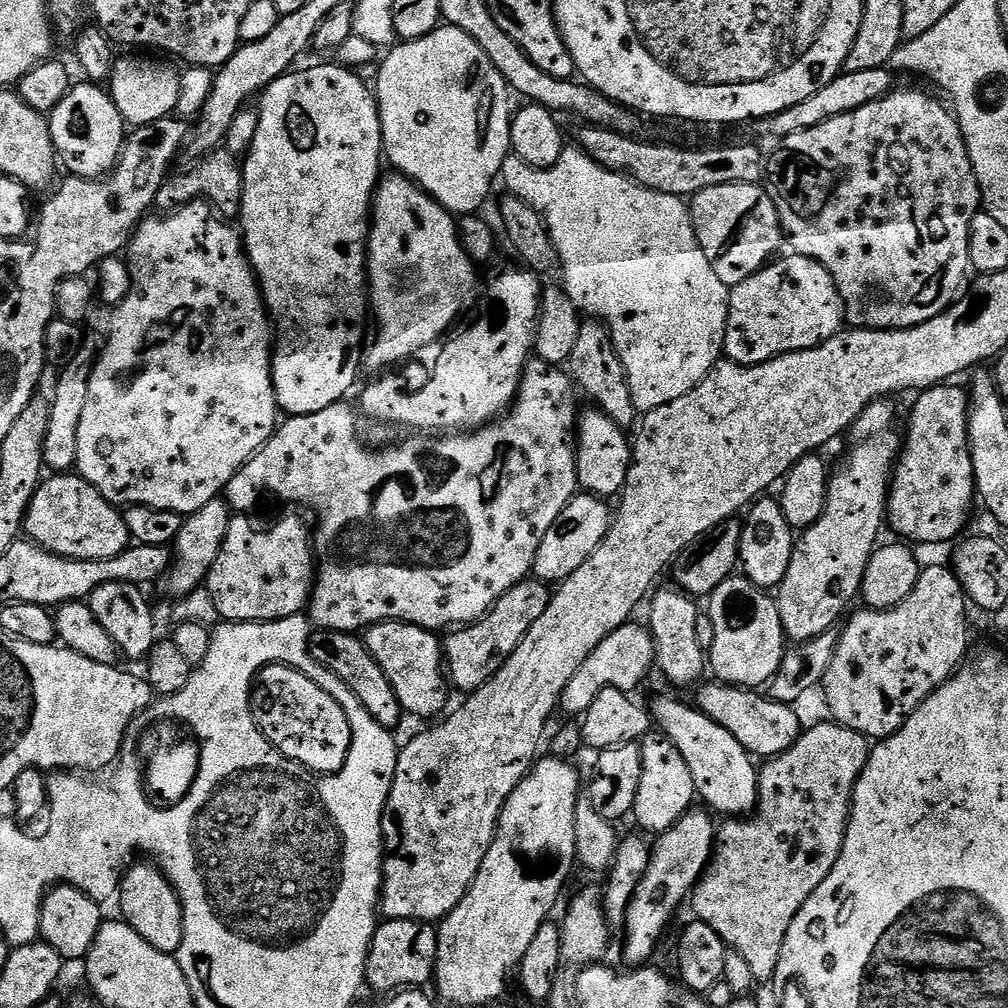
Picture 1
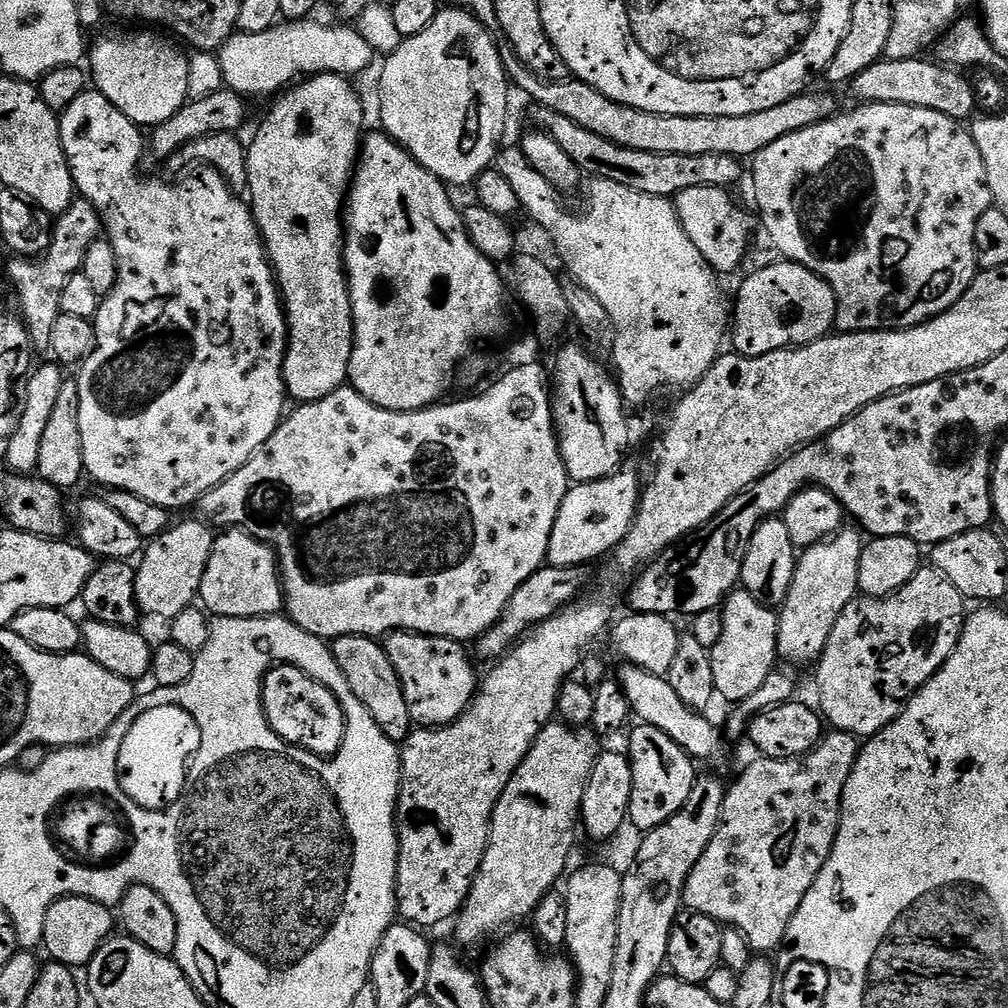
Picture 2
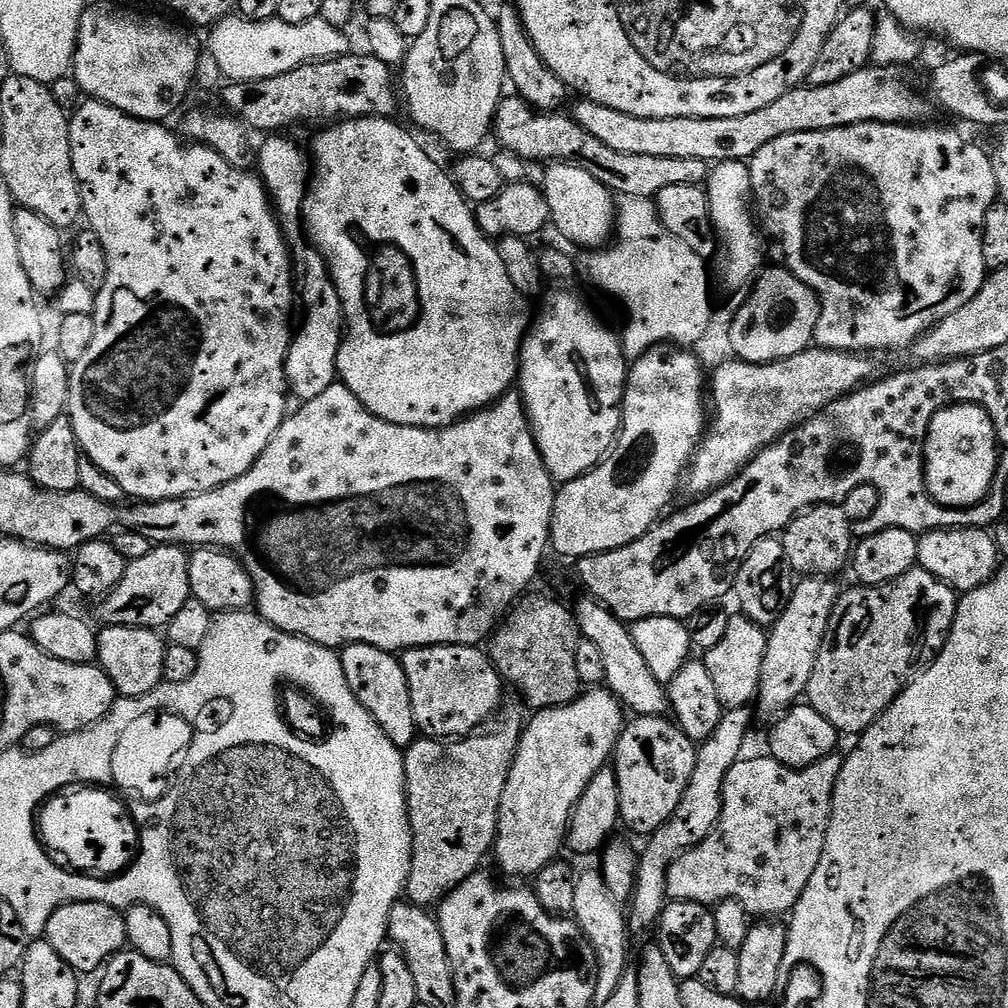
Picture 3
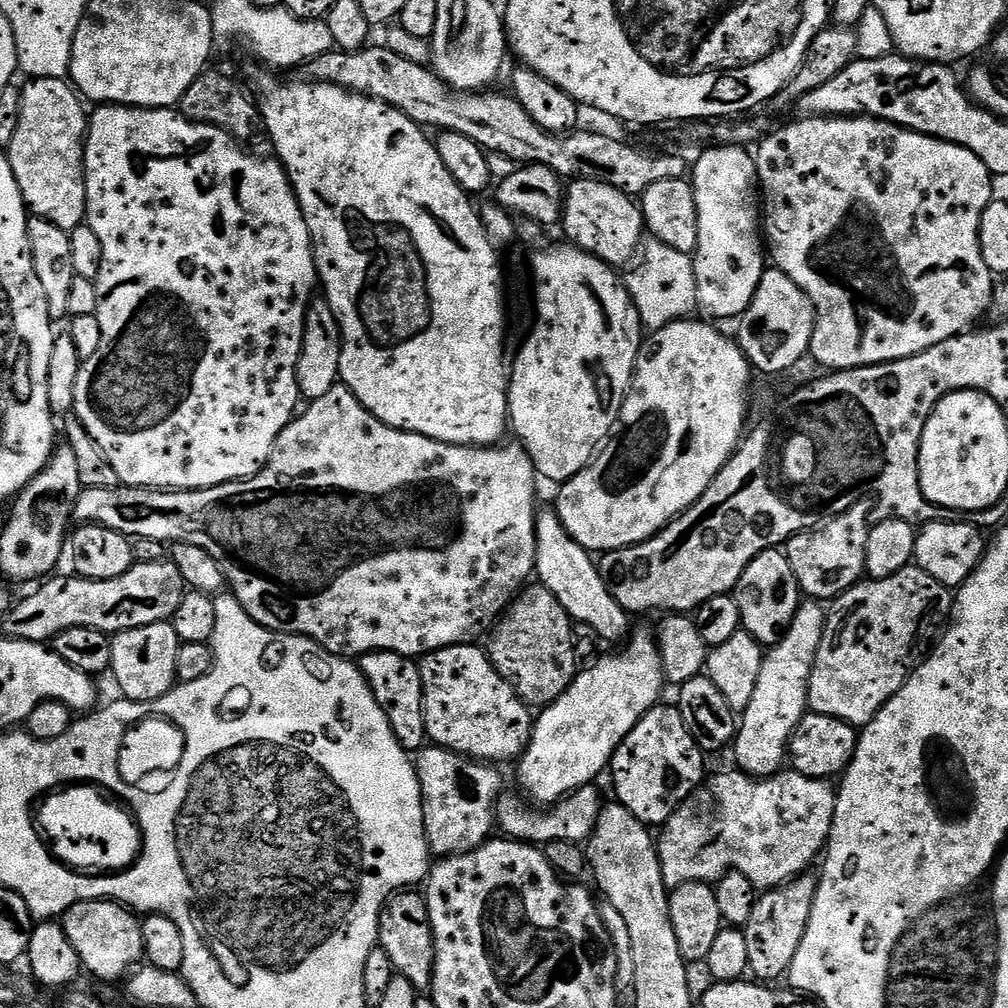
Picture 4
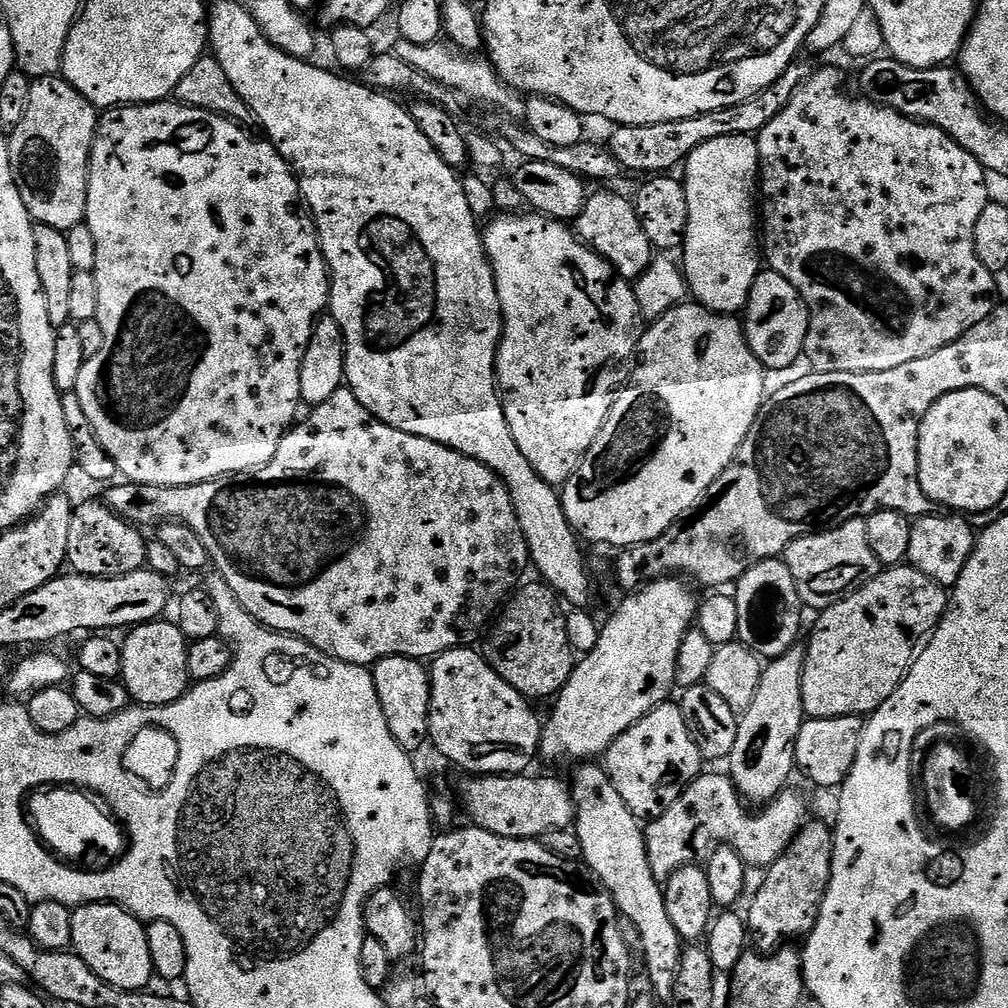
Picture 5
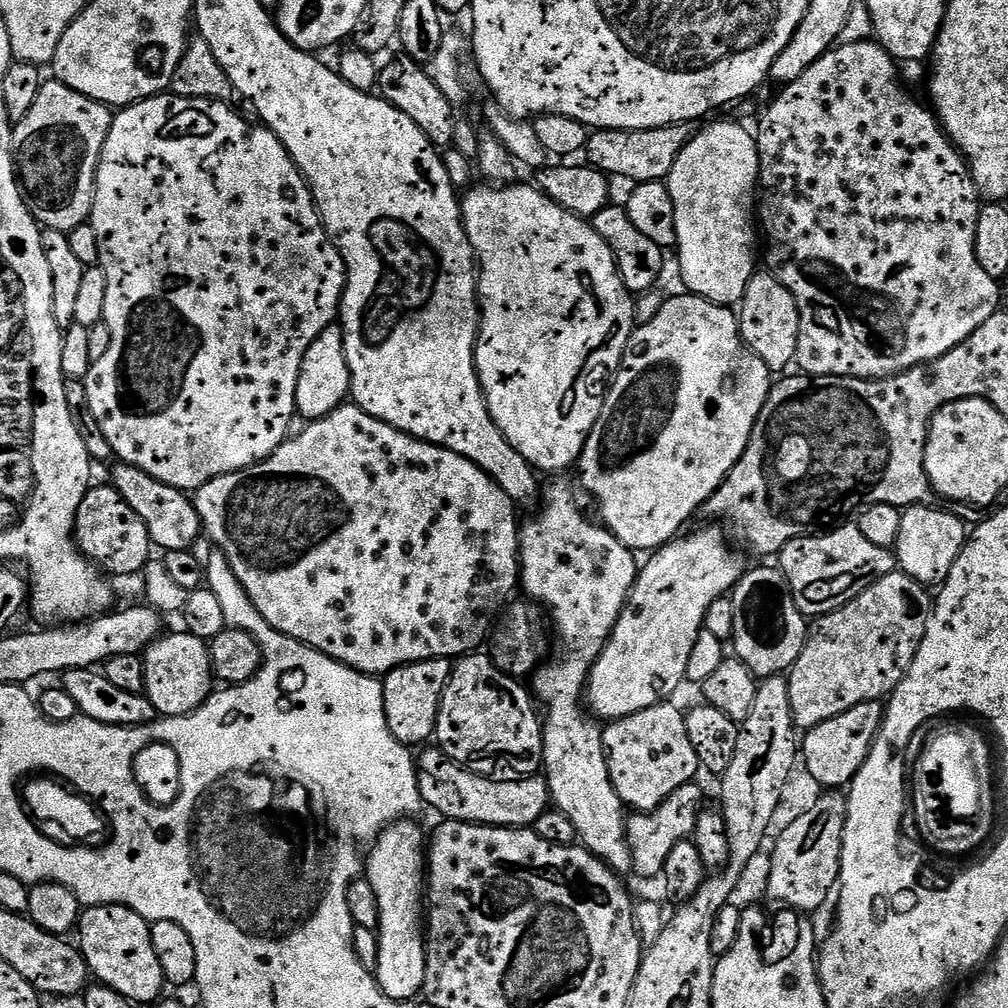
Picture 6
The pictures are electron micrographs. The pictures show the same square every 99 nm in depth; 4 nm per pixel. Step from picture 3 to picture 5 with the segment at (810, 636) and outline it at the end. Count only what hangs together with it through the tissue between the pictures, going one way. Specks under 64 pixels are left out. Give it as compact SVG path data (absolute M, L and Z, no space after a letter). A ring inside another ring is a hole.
M797 646L786 650L778 658L764 664L764 673L758 682L758 694L746 710L739 717L738 738L734 738L734 750L726 761L727 775L732 777L732 784L740 791L740 795L752 806L763 806L769 800L780 795L789 787L788 779L796 768L796 739L798 730L804 725L805 714L802 706L802 670L804 669L805 649Z

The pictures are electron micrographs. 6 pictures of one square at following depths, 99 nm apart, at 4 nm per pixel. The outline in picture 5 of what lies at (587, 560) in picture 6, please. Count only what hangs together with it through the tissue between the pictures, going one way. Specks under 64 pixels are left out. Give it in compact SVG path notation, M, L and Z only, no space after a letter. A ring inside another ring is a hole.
M584 762L577 768L580 769L570 779L570 787L576 807L574 831L578 842L582 842L583 863L604 883L604 889L614 898L617 913L636 927L640 948L644 951L644 968L652 983L651 991L657 1001L669 1001L676 988L676 973L680 971L682 941L666 912L663 887L656 883L650 870L644 828L641 821L630 814L630 806L622 802L618 790L614 790L614 782L610 782L599 763Z

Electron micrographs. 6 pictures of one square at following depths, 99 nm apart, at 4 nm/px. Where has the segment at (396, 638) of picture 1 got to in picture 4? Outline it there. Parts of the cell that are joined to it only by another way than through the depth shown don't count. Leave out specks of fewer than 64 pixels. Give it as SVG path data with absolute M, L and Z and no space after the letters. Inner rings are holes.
M459 644L437 652L427 652L418 660L422 674L422 698L424 699L424 721L428 740L437 748L449 748L460 756L476 762L519 761L528 748L534 723L529 706L498 674L487 651L476 644Z

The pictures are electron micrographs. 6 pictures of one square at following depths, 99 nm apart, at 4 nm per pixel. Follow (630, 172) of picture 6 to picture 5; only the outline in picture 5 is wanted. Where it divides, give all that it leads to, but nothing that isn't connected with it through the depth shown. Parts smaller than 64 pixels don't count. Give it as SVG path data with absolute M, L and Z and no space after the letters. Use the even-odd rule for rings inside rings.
M804 58L797 59L766 90L758 90L754 98L746 102L738 102L738 106L730 106L722 110L710 110L710 114L698 114L694 118L682 118L674 122L658 122L657 124L626 124L613 127L612 137L606 140L606 147L625 173L648 172L644 174L668 174L679 169L690 153L702 142L714 142L714 138L730 138L731 136L755 137L763 128L770 126L782 110L790 102L790 98L805 84L814 71Z

